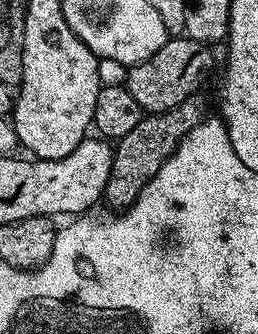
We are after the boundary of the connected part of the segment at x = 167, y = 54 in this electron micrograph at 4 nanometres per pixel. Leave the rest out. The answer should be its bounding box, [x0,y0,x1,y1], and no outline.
[125,37,211,113]

